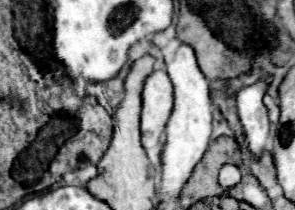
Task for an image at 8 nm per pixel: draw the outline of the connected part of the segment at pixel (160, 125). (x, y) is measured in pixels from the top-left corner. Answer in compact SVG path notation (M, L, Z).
M154 71L142 91L142 145L152 149L160 145L162 131L174 107L174 87L166 71Z

